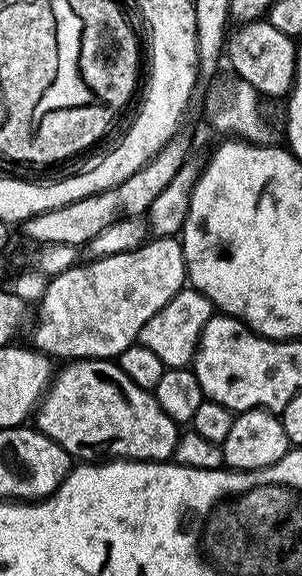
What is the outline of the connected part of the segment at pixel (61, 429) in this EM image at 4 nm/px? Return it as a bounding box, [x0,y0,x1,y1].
[34,359,178,461]

